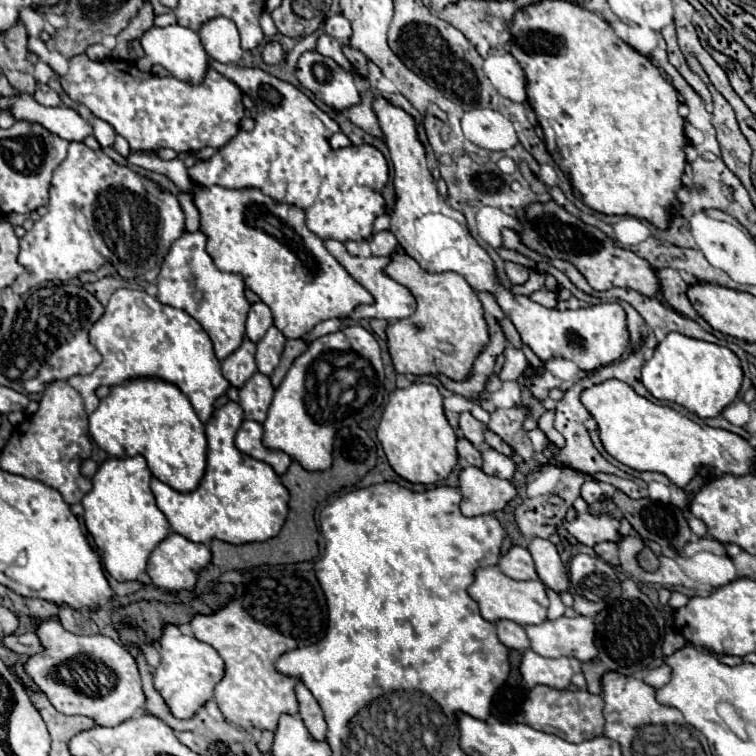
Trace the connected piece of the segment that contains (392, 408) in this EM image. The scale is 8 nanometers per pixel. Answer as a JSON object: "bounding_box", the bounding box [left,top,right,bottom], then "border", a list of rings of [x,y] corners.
{"bounding_box":[377,382,459,484],"border":[[[415,382],[409,388],[395,388],[389,394],[389,402],[377,428],[377,438],[383,444],[393,470],[409,482],[437,484],[449,476],[459,460],[455,450],[457,436],[443,414],[441,402],[443,396],[437,386],[425,382]]]}

